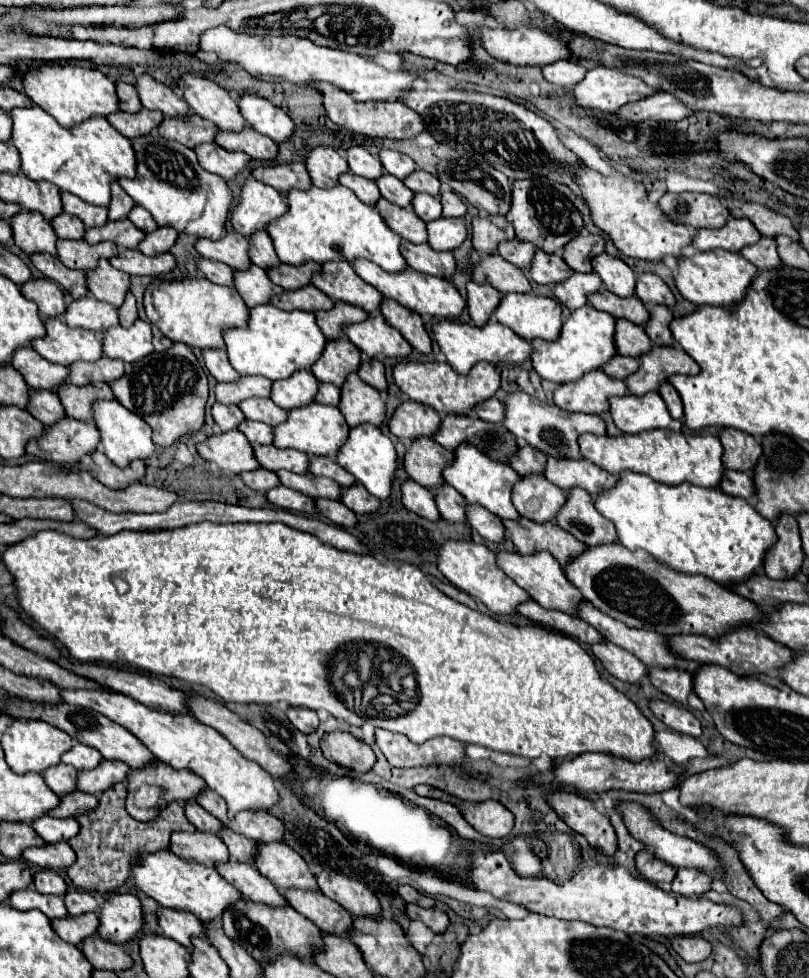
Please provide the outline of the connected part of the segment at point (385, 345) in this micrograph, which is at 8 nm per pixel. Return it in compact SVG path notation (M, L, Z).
M370 312L364 322L348 324L344 334L370 358L404 358L412 352L412 346L384 320L380 312Z

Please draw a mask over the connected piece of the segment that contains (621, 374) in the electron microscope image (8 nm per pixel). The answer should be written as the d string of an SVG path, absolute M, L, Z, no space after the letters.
M620 354L612 356L612 360L608 360L608 362L602 366L602 370L604 370L608 376L620 378L620 380L624 380L628 374L636 372L636 368L638 368L638 360L636 360L636 358L620 356Z

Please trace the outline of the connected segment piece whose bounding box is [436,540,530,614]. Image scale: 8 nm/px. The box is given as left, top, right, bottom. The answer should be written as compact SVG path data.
M446 540L438 552L438 570L448 578L448 582L466 594L482 600L494 614L512 614L516 606L526 602L530 596L524 592L512 578L508 578L494 562L494 554L484 544L464 542L464 540Z

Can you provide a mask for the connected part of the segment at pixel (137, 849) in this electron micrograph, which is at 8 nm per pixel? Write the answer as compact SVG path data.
M118 782L102 792L102 796L98 798L98 806L92 812L76 816L76 820L80 822L80 832L68 840L68 844L76 852L76 862L70 868L66 868L66 874L74 886L88 892L114 892L130 876L130 866L136 862L136 856L144 852L166 850L172 832L192 828L192 824L184 816L182 804L178 802L172 802L166 808L162 808L154 820L138 822L132 816L128 816L124 800L126 786Z

